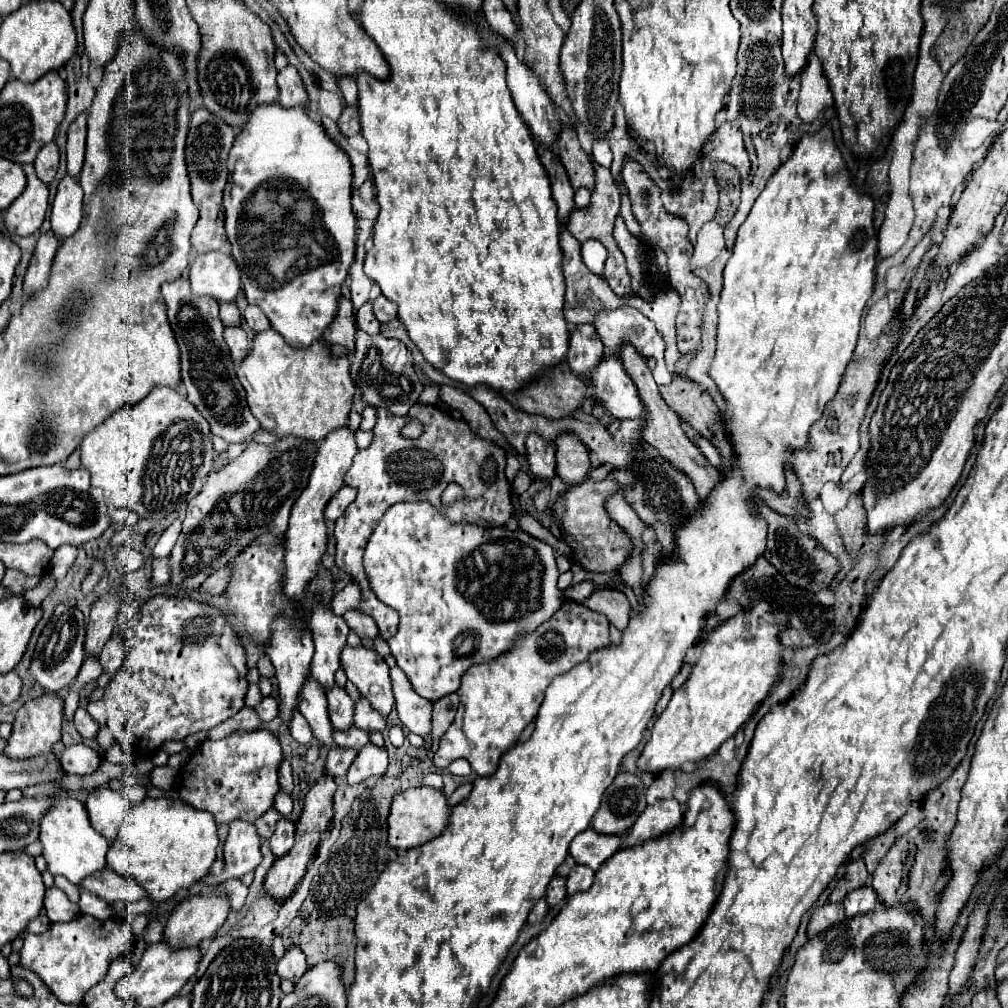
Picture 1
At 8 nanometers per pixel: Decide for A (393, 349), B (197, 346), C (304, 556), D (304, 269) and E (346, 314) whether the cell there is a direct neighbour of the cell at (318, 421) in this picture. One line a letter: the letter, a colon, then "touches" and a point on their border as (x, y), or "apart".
A: touches (350, 374)
B: touches (245, 398)
C: touches (332, 431)
D: touches (290, 344)
E: touches (326, 343)

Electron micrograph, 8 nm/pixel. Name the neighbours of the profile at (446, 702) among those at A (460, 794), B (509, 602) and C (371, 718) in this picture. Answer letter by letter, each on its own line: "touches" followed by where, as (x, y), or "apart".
A: apart
B: touches (444, 696)
C: apart

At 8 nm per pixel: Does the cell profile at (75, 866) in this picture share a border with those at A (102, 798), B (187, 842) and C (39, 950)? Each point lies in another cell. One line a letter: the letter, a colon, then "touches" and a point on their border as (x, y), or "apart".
A: touches (92, 826)
B: touches (105, 857)
C: apart

